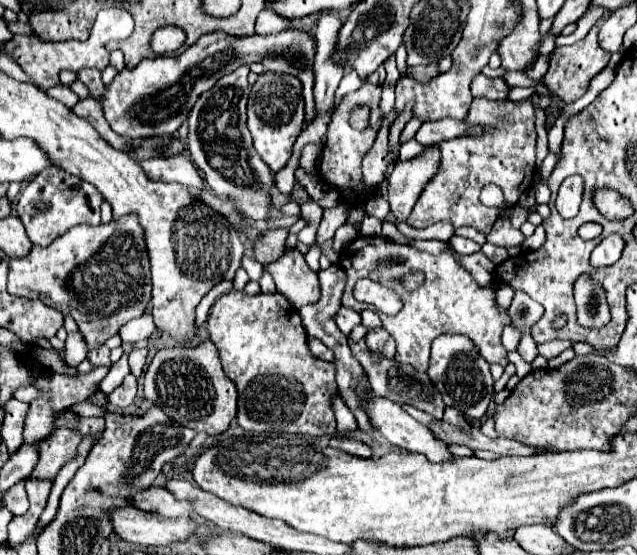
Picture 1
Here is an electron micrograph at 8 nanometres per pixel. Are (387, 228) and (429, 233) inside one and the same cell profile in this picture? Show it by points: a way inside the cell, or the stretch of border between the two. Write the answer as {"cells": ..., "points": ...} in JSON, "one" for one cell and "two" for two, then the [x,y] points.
{"cells":"two","points":[[383,222],[391,222],[402,234],[404,234],[404,236],[407,236],[411,239]]}

